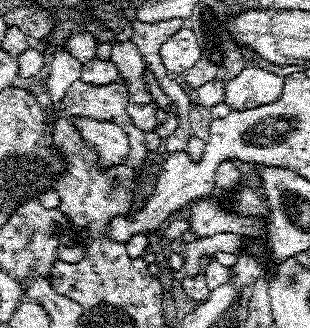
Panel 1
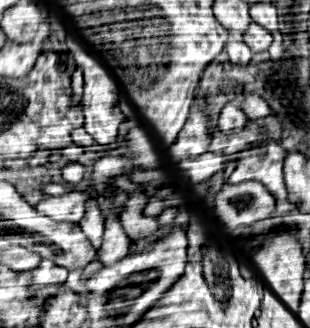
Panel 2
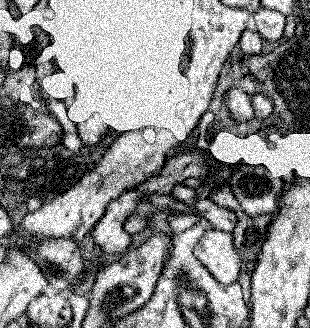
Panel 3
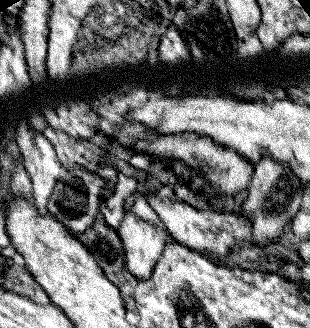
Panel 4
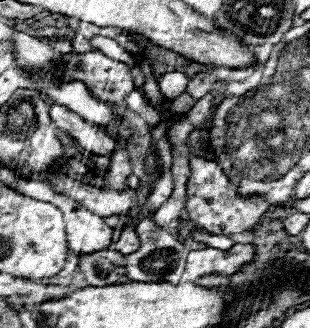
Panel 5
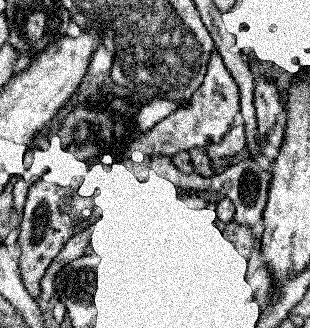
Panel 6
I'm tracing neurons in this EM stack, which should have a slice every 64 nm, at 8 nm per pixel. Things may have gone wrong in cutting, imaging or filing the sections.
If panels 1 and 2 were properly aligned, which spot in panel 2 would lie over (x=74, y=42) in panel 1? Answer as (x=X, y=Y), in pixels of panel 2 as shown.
(x=267, y=94)

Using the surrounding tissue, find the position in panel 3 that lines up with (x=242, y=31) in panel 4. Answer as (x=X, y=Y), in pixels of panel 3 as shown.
(x=4, y=52)

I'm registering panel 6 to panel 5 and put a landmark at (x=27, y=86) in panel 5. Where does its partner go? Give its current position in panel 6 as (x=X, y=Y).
(x=47, y=268)

